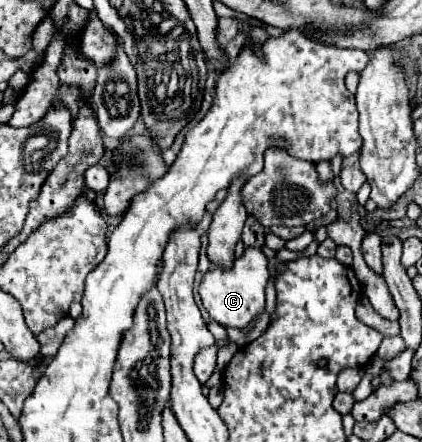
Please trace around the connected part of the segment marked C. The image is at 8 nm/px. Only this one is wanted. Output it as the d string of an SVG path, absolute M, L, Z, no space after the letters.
M246 247L244 255L238 257L232 265L232 269L210 269L204 275L204 281L200 283L200 297L214 321L218 321L222 327L234 327L234 329L246 329L260 313L264 313L264 291L268 285L270 273L268 273L268 259L266 255L256 247Z

